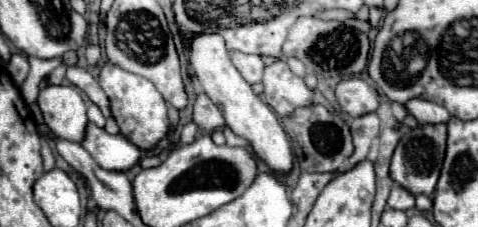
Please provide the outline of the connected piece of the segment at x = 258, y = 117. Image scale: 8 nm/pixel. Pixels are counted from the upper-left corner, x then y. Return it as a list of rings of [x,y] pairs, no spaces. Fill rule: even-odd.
[[[201,34],[187,42],[189,46],[189,66],[193,70],[193,76],[201,84],[203,92],[221,108],[227,126],[237,134],[249,140],[257,156],[269,164],[275,172],[289,172],[291,170],[291,142],[275,116],[275,112],[257,96],[251,88],[251,84],[237,72],[233,66],[229,52],[225,48],[225,40],[219,34]]]

